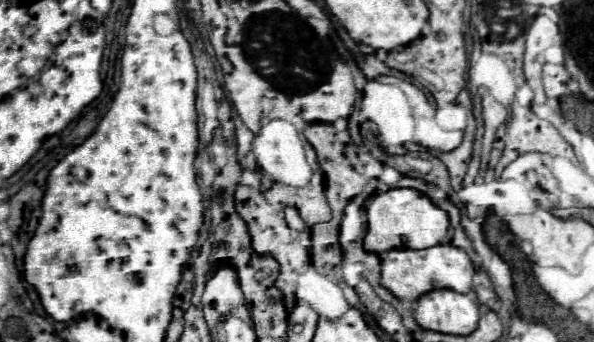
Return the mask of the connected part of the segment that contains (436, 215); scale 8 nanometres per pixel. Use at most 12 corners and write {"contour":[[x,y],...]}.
{"contour":[[414,189],[368,205],[364,249],[444,243],[446,211]]}

